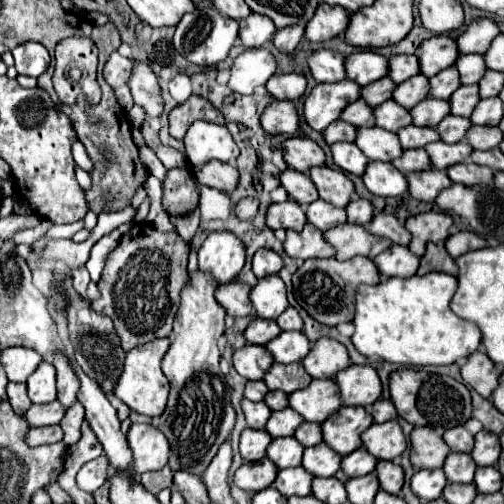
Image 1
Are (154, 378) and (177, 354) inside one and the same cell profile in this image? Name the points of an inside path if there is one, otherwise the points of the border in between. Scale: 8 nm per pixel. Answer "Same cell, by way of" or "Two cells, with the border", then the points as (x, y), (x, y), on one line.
Two cells, with the border (159, 417), (165, 411), (170, 392), (169, 381), (162, 371), (162, 361), (169, 349), (170, 337)

